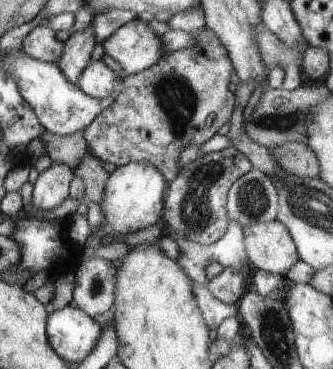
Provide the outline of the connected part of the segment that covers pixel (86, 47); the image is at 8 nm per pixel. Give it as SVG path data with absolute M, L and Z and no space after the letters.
M92 23L84 30L71 32L69 39L64 42L64 50L56 63L66 75L67 81L78 87L82 73L92 61L92 53L98 42L95 39Z

